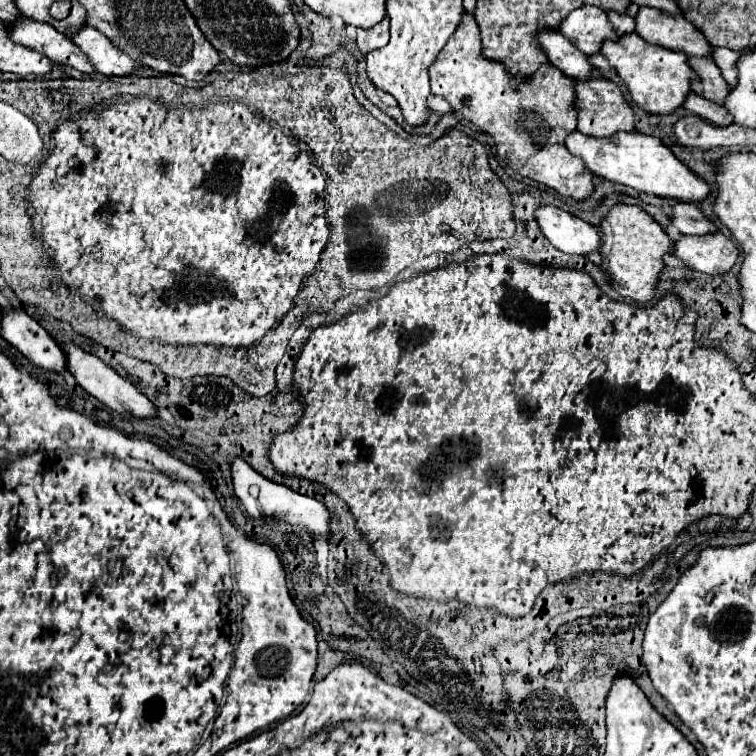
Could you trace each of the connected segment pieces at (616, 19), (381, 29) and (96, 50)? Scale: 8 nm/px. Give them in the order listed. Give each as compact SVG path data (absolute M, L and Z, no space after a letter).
M606 12L616 34L622 36L622 34L628 34L628 32L634 32L634 18L630 18L628 14L618 14L618 12Z
M384 18L380 24L372 26L372 28L358 28L358 38L356 38L356 44L358 44L358 50L362 54L368 54L370 50L376 50L380 46L384 46L386 42L389 42L390 38L390 23L389 18Z
M90 26L80 28L80 32L76 32L76 36L70 38L88 56L94 70L104 76L126 76L140 66L136 64L136 60L114 48L104 34Z

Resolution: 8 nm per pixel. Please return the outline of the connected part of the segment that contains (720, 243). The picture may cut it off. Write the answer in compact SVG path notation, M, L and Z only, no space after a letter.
M714 232L708 236L680 234L672 240L672 254L678 256L688 268L706 274L722 274L734 266L738 248L722 232Z

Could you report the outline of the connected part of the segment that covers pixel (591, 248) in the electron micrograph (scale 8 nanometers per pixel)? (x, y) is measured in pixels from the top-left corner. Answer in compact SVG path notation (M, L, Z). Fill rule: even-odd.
M538 206L534 210L540 232L562 252L586 256L596 252L600 246L600 234L594 226L580 220L578 216L556 208L556 206Z

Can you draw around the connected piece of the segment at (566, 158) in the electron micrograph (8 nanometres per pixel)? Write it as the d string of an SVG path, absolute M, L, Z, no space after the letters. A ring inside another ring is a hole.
M464 10L456 32L448 38L448 44L440 50L428 74L432 94L446 98L454 112L494 136L498 158L516 174L530 176L574 200L584 200L592 192L594 174L564 146L566 134L576 128L576 112L572 108L574 90L568 76L556 66L546 62L528 78L512 76L502 62L482 56L480 28L474 14Z

